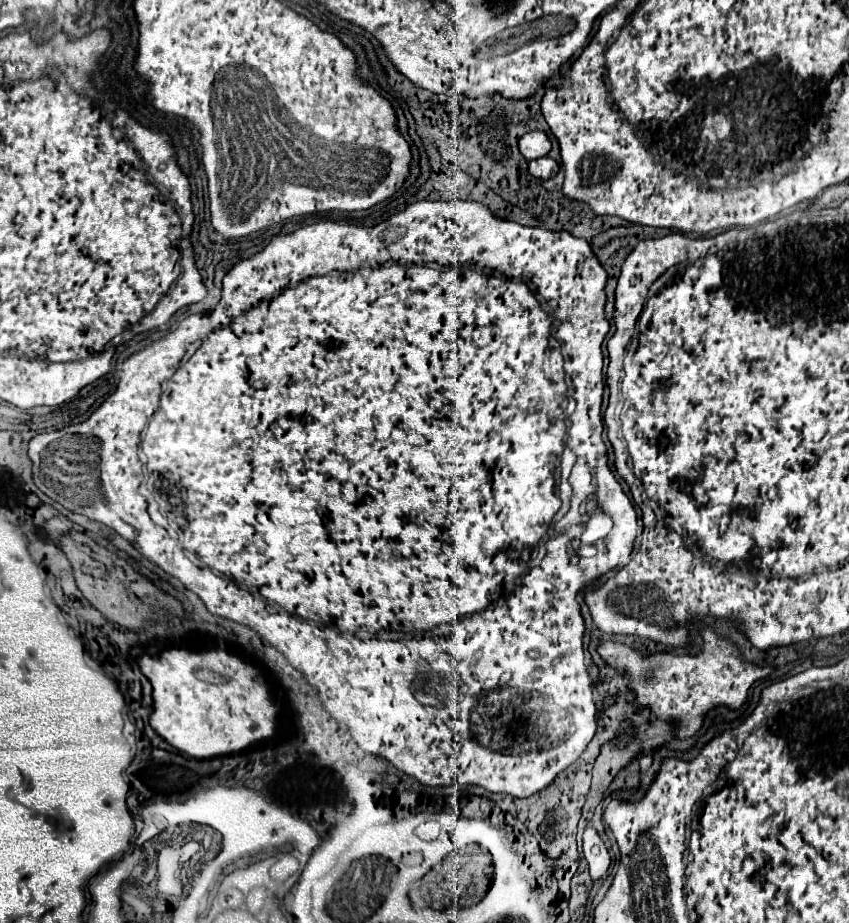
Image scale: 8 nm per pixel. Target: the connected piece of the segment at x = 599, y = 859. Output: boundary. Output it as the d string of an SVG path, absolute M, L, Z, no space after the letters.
M591 825L583 833L583 853L589 863L591 879L597 881L609 869L611 859L609 859L609 851L607 851L603 839L599 837L599 833Z

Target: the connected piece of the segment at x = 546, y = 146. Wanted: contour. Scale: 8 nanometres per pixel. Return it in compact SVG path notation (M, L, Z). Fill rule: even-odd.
M529 131L519 139L519 149L527 161L545 157L551 151L551 141L543 131Z

